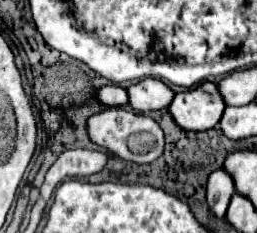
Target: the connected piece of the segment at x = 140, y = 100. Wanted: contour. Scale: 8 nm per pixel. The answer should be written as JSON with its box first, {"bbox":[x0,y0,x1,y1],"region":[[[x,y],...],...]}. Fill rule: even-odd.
{"bbox":[127,79,173,111],"region":[[[141,79],[127,89],[129,95],[129,107],[135,111],[155,111],[155,109],[165,109],[167,103],[171,103],[173,91],[157,81],[157,79]]]}

